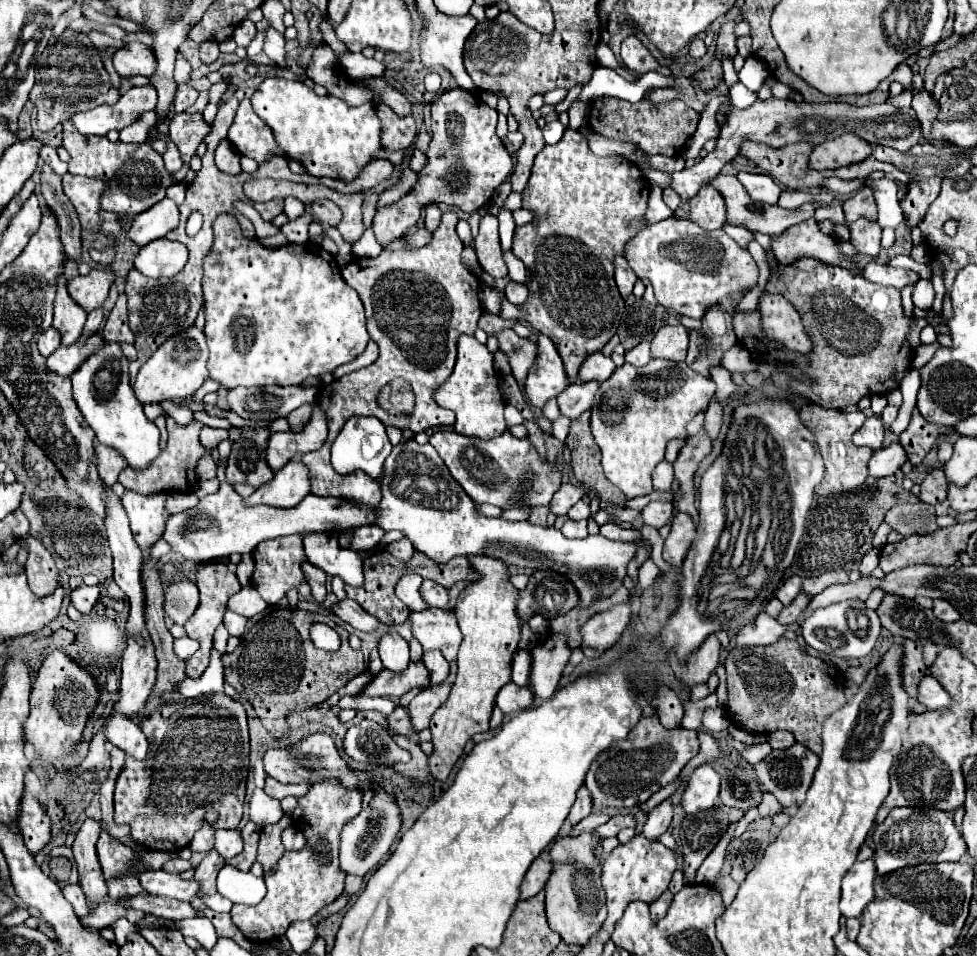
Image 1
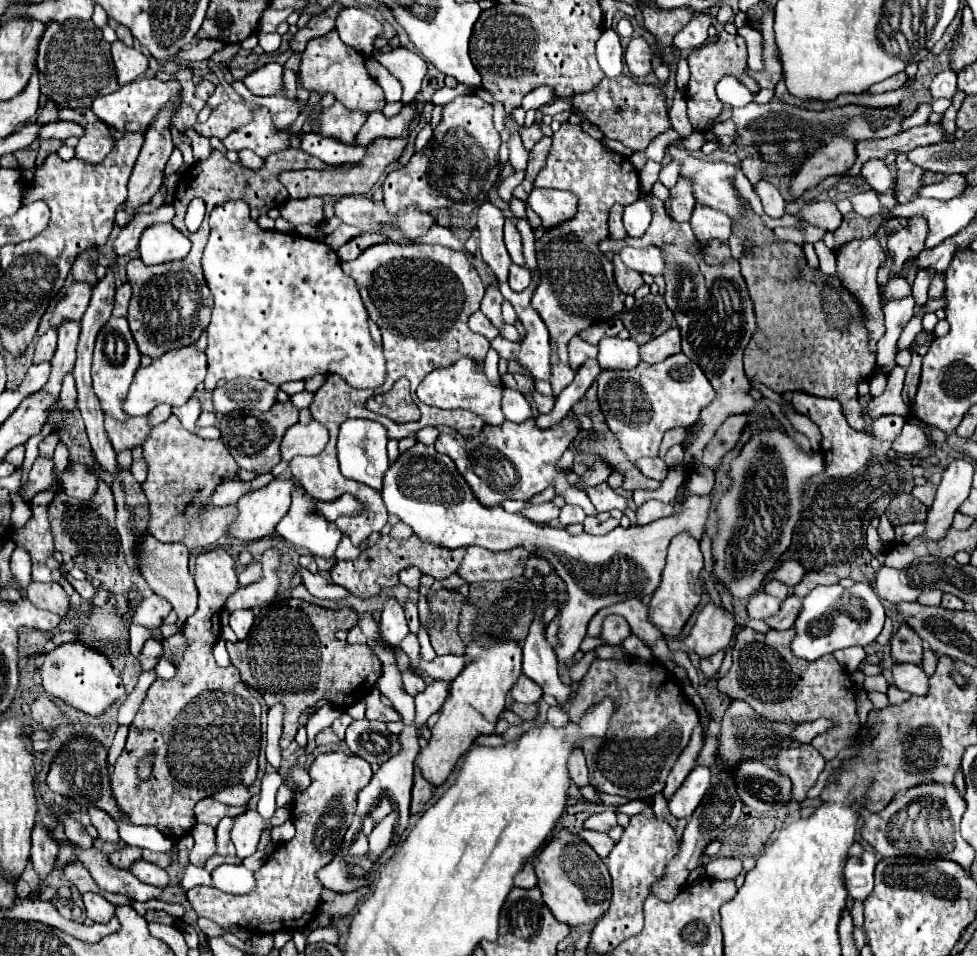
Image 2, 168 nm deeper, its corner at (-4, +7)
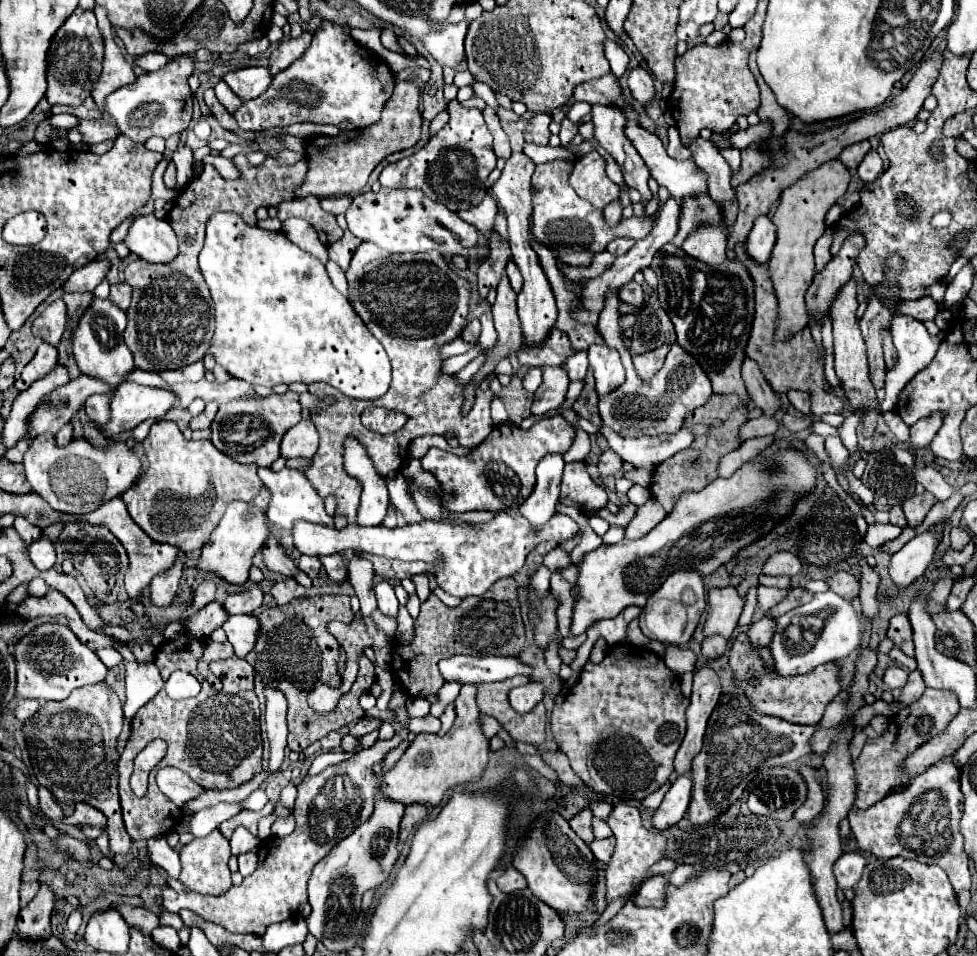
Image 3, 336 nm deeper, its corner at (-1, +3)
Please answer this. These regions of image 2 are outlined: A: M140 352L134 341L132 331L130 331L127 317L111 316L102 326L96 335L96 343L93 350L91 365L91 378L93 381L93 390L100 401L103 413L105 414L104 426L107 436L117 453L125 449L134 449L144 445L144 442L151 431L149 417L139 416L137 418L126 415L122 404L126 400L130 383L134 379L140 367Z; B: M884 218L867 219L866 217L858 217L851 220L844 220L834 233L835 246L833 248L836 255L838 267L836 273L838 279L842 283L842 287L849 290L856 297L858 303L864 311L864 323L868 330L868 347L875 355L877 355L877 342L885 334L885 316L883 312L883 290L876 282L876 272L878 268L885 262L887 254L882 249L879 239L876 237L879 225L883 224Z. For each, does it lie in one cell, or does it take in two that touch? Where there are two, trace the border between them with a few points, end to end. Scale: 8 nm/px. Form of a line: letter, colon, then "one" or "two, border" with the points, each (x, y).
A: two, border (105, 415), (108, 414), (119, 421), (131, 418)
B: two, border (874, 235), (872, 234), (862, 239), (853, 239), (843, 244), (834, 252)

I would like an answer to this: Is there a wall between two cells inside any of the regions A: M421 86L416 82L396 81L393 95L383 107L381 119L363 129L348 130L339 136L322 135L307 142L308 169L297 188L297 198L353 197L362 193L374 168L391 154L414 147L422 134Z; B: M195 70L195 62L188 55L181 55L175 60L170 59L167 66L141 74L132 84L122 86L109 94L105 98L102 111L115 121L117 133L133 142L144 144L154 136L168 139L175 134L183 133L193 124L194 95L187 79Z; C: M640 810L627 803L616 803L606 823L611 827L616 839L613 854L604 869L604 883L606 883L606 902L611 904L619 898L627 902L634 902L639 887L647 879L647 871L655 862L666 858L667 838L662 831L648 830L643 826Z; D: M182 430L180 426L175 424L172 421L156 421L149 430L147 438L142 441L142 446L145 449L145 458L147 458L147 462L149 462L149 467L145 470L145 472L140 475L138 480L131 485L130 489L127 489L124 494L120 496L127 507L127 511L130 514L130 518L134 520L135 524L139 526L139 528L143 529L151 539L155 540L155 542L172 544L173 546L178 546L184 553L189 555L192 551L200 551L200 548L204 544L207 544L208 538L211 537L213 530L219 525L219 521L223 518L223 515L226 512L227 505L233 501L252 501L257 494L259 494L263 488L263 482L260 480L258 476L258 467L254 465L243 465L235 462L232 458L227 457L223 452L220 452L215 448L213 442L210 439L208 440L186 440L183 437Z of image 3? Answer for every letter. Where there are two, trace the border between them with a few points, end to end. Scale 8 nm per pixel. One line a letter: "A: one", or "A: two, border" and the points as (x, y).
A: one
B: one
C: one
D: one

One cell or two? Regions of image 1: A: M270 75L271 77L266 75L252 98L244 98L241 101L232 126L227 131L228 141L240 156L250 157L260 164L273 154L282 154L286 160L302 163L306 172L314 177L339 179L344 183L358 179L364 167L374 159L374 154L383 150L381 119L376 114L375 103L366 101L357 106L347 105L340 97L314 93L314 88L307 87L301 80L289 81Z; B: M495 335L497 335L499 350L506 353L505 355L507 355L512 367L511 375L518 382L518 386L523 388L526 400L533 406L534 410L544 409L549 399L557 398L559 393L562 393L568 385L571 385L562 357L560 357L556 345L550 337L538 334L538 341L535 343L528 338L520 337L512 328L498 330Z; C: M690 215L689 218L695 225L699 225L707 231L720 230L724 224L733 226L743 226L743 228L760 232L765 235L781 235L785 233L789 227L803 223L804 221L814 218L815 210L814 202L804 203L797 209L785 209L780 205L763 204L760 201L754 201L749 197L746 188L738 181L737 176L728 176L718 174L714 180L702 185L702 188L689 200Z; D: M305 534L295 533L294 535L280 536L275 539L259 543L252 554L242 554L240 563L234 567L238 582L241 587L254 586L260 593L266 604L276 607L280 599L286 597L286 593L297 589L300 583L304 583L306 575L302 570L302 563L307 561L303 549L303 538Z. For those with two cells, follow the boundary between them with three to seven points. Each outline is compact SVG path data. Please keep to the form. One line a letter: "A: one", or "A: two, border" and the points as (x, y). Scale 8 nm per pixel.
A: two, border (251, 98), (251, 107), (272, 132), (273, 139), (281, 153)
B: two, border (537, 343), (537, 354), (527, 372), (523, 387)
C: two, border (711, 182), (722, 195), (722, 199), (725, 202), (725, 221), (727, 223)
D: two, border (252, 554), (251, 557), (254, 565), (250, 577), (251, 585)

